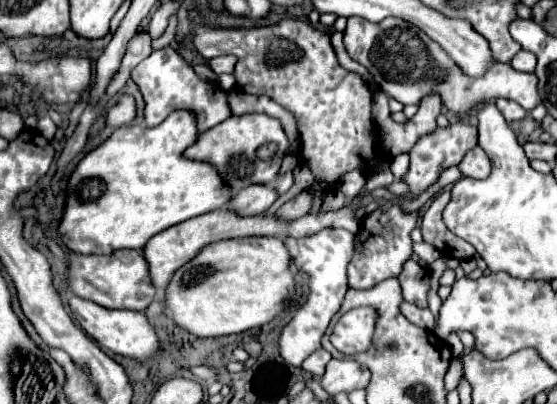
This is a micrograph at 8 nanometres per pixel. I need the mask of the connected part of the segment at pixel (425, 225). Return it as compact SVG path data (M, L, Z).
M442 191L428 211L424 213L422 219L422 237L430 245L434 245L444 257L454 257L454 259L472 259L476 249L466 243L464 239L458 239L442 221L442 211L444 205L450 201L450 191Z

